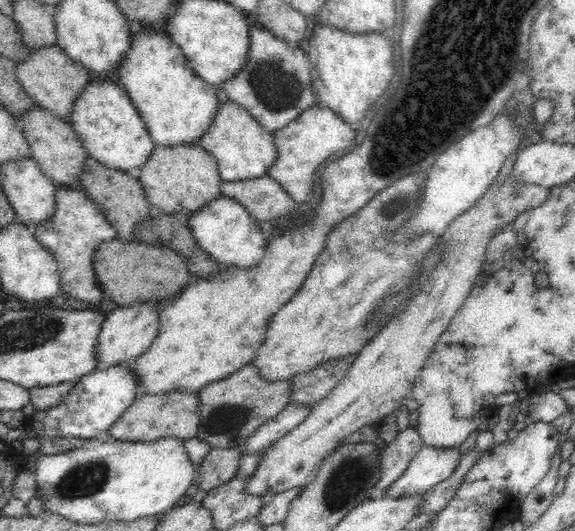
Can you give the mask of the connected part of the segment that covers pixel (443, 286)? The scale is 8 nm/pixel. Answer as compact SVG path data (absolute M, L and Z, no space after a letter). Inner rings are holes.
M507 180L499 184L492 185L485 195L466 212L457 216L448 229L444 231L443 242L447 244L442 265L430 274L428 282L424 283L422 290L416 294L416 298L410 302L410 306L404 309L395 319L386 326L357 353L356 360L350 365L338 386L326 396L326 399L312 406L308 416L296 428L286 432L280 440L274 441L264 450L264 454L253 473L246 477L246 493L252 496L262 497L262 506L264 506L272 495L284 492L285 490L302 487L309 478L316 472L321 464L321 460L326 457L338 445L344 442L353 432L359 431L366 425L377 425L381 418L387 414L399 409L403 399L412 398L415 380L422 370L427 356L442 332L448 327L452 316L460 309L460 306L470 295L478 274L482 271L482 264L485 262L486 246L490 238L504 228L508 222L521 212L536 208L549 198L549 188L538 185L522 185Z

